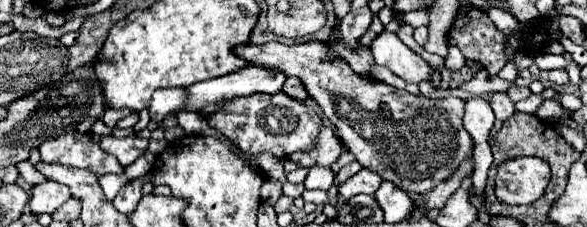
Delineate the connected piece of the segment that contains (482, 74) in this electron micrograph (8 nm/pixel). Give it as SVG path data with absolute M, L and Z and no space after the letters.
M481 69L469 81L459 85L457 89L461 89L469 97L481 97L481 95L493 95L497 91L507 91L509 85L513 85L513 83L501 81L499 77L491 77L485 69Z

